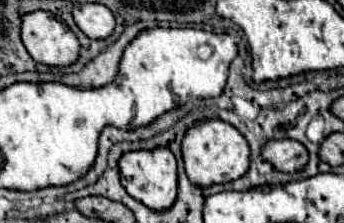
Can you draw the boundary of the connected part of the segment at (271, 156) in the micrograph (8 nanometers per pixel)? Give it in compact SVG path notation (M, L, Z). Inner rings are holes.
M292 139L268 141L268 145L264 145L262 159L272 163L278 171L296 173L308 165L308 149Z

